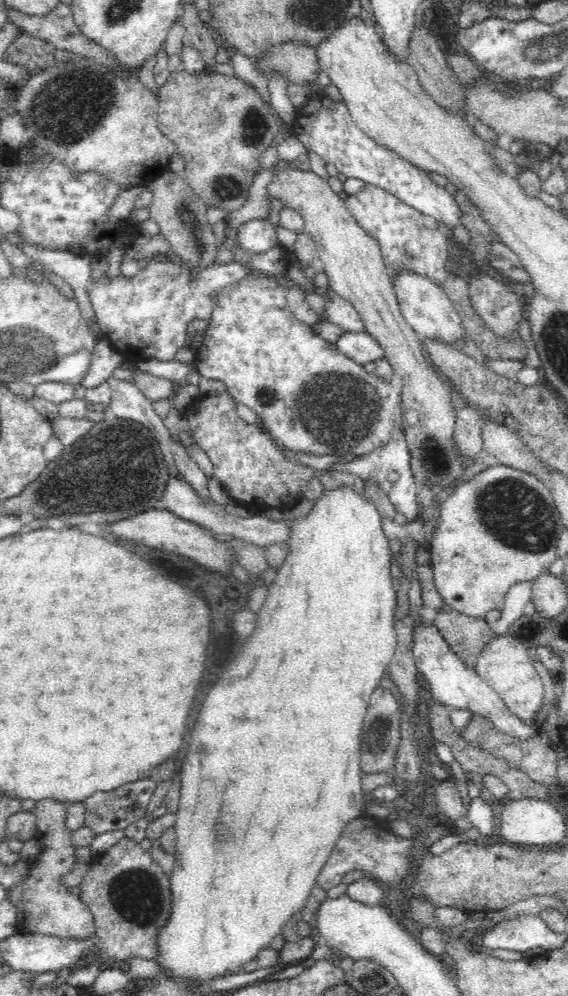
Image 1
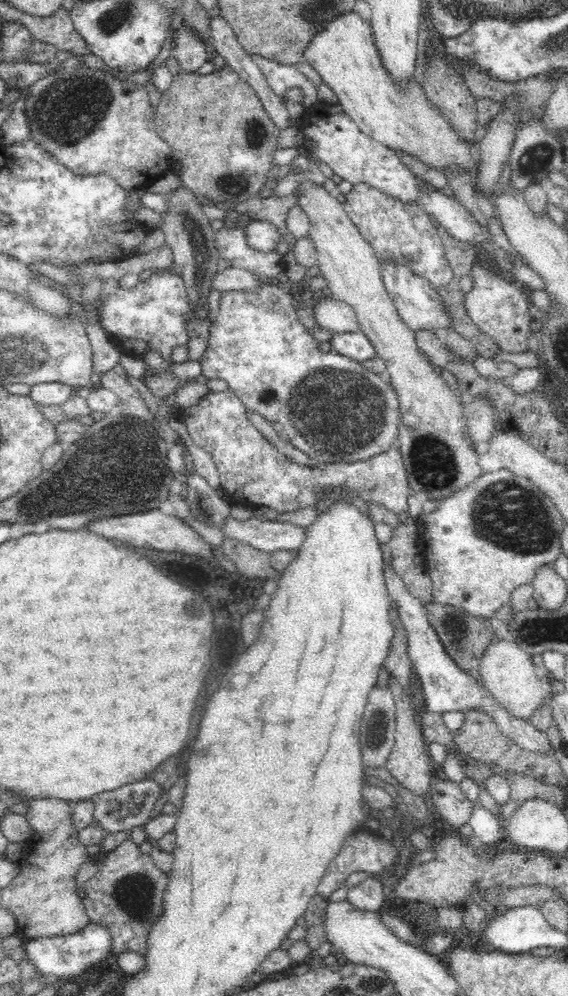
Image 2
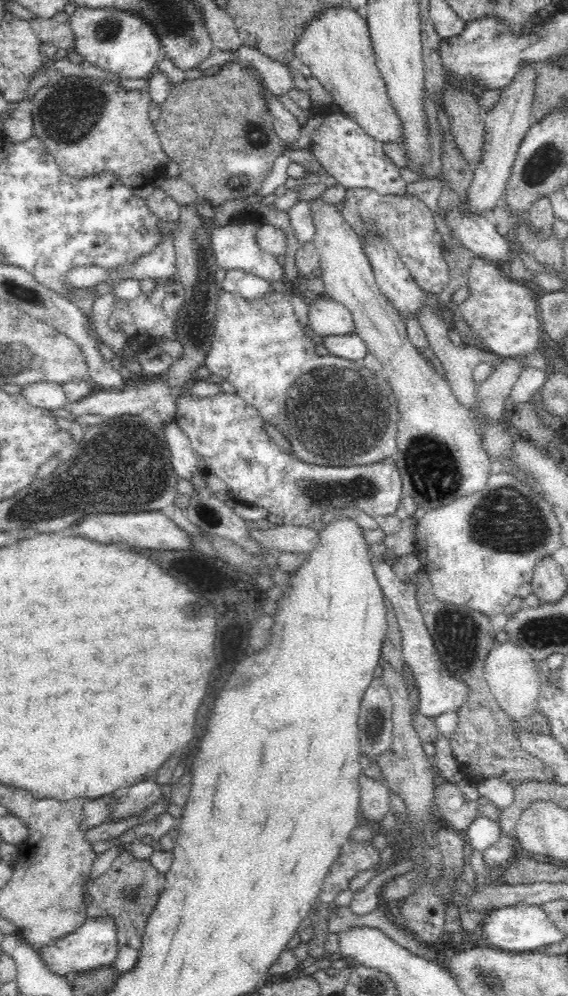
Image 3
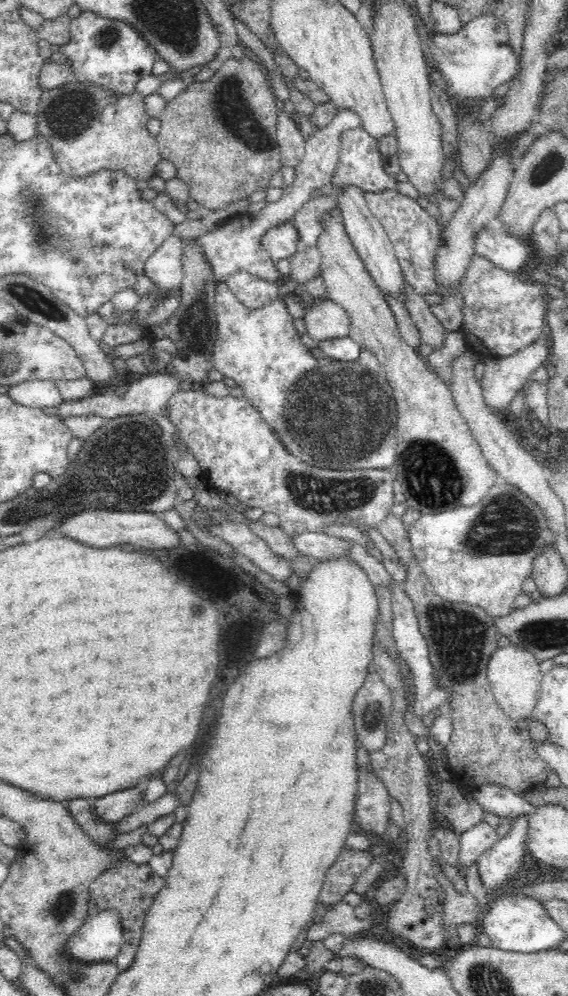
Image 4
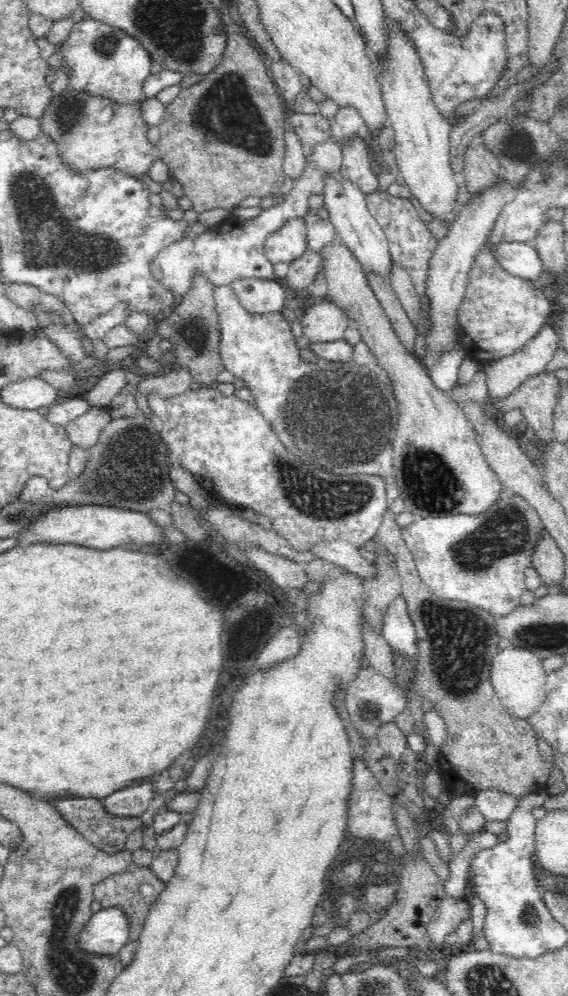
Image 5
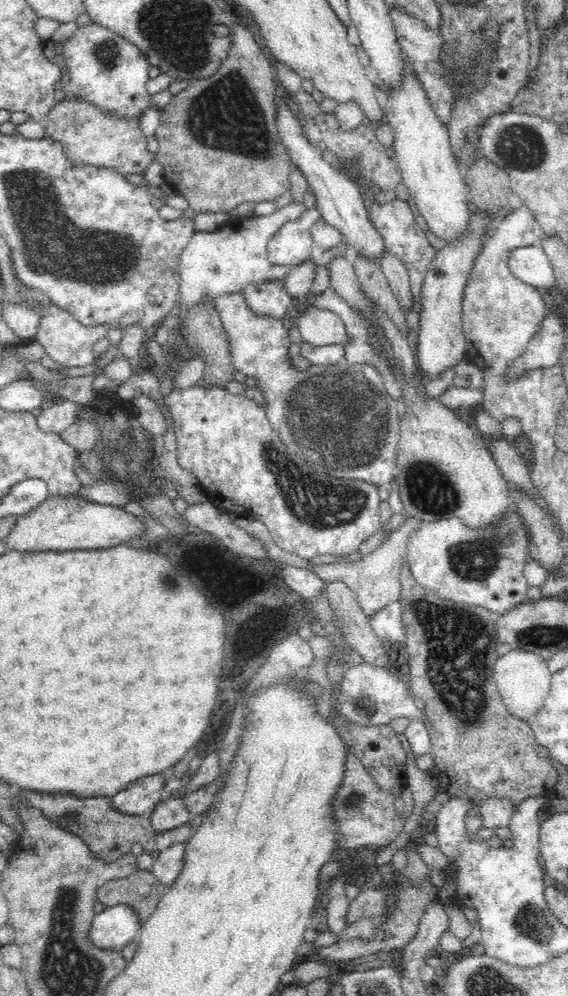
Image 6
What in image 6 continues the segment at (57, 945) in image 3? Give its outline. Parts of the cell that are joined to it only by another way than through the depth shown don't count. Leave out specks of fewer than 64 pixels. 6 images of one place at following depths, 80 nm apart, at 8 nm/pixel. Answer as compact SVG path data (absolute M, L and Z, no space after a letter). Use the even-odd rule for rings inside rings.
M119 904L105 907L94 916L88 937L98 948L117 951L137 940L140 928L140 917L136 910Z

